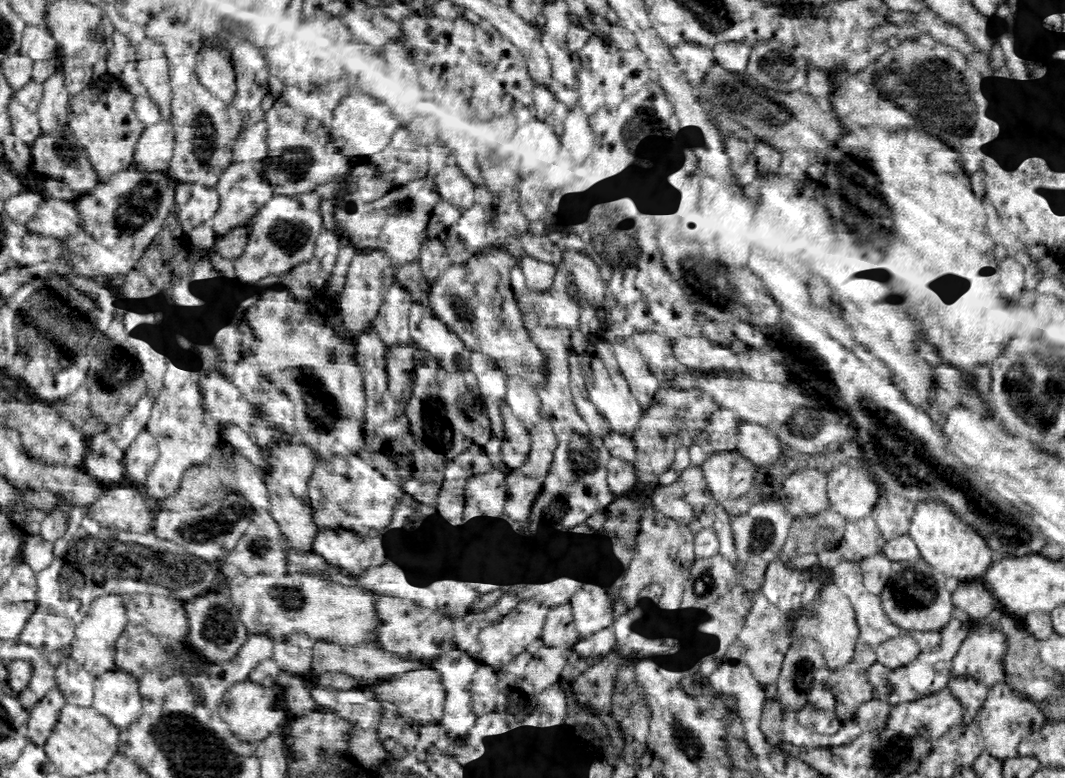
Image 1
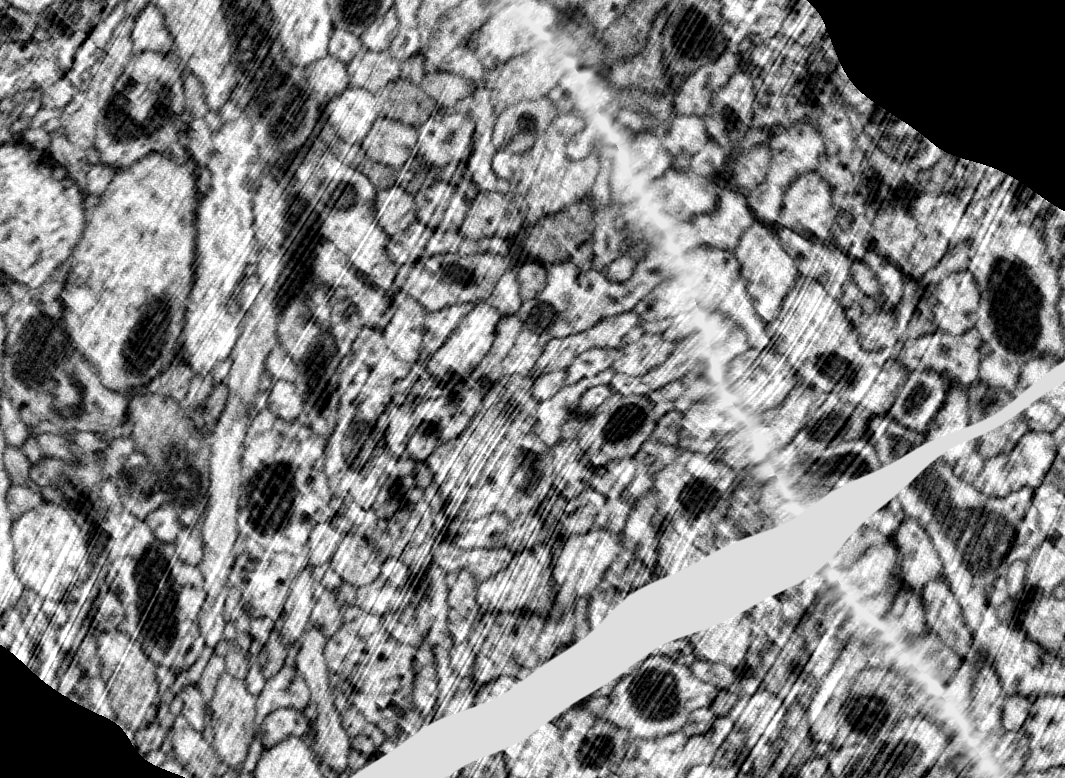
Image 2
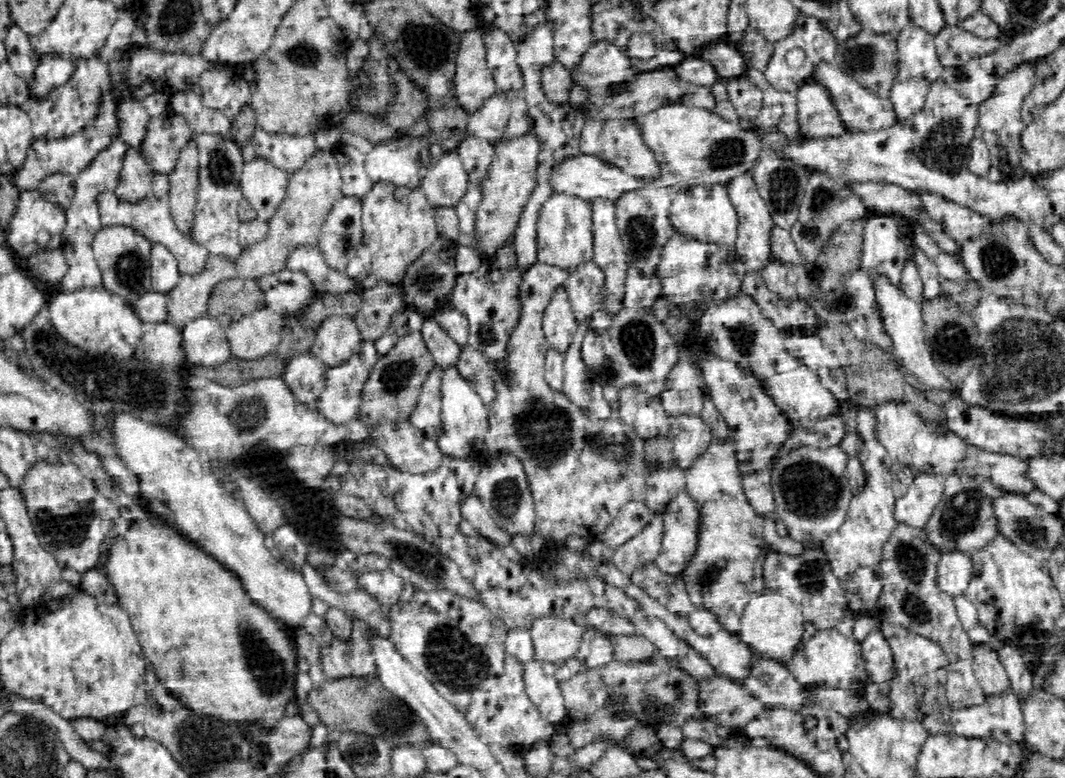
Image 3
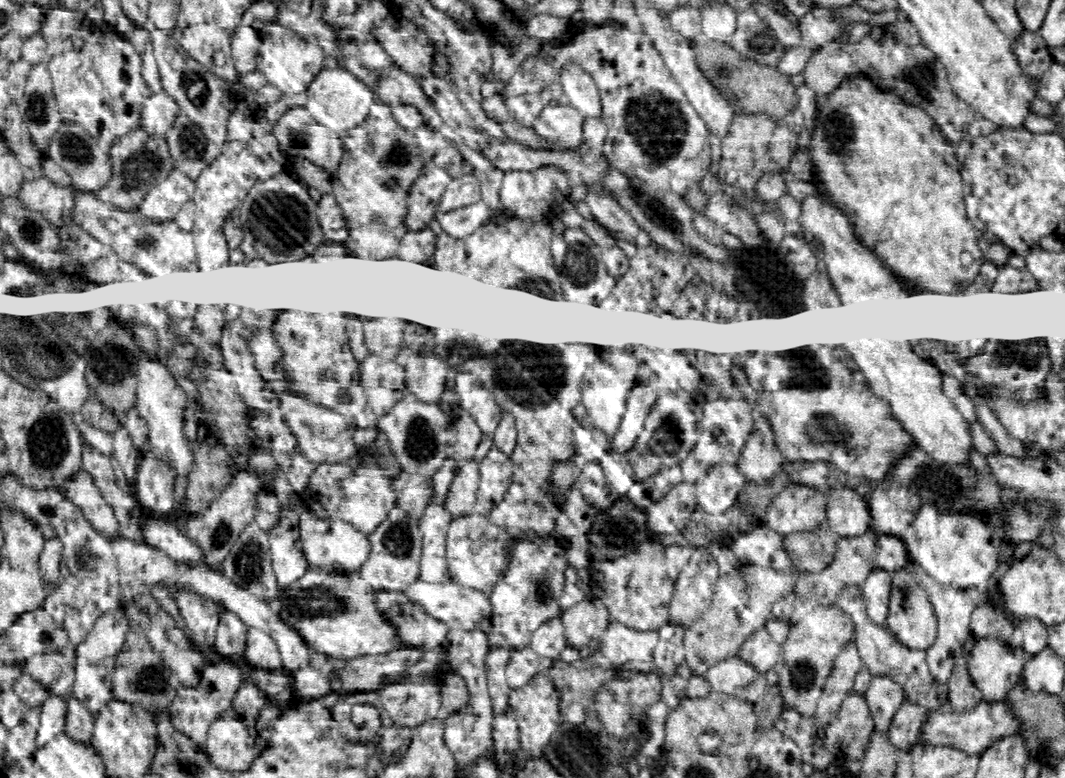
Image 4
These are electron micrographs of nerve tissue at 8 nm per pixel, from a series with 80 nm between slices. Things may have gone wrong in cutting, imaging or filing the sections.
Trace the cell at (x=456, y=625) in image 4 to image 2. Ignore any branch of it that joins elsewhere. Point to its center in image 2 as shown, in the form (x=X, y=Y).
(x=723, y=286)

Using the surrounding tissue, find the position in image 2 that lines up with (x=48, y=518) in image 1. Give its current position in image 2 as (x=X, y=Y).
(x=988, y=607)

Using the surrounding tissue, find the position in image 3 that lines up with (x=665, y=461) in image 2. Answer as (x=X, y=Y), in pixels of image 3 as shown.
(x=698, y=339)

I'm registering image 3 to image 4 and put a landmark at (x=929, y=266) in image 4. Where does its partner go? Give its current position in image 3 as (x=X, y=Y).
(x=162, y=561)

